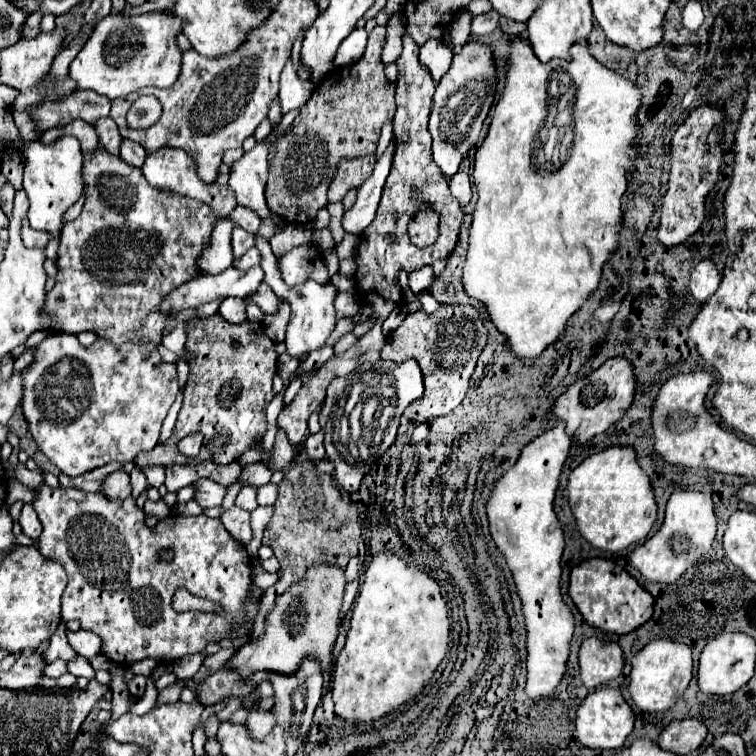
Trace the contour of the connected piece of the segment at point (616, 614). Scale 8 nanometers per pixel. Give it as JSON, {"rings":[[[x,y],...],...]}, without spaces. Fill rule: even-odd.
{"rings":[[[590,558],[574,566],[570,572],[568,596],[590,626],[612,634],[628,634],[636,630],[652,616],[654,604],[654,598],[622,566],[606,558]]]}

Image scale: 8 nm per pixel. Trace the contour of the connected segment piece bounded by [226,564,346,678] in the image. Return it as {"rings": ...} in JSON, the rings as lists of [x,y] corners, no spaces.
{"rings":[[[330,564],[312,566],[298,584],[278,598],[276,608],[266,620],[264,636],[240,648],[238,654],[226,662],[226,668],[238,672],[242,678],[248,678],[258,670],[292,674],[304,658],[316,658],[322,670],[326,670],[332,662],[332,646],[338,636],[338,610],[342,606],[344,586],[344,570]]]}

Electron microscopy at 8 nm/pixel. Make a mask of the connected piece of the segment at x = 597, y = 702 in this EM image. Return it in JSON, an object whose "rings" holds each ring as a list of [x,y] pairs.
{"rings":[[[600,686],[600,688],[592,690],[584,698],[584,702],[578,706],[574,722],[576,722],[578,740],[582,742],[582,746],[598,748],[598,750],[614,750],[614,748],[622,748],[624,740],[632,732],[634,714],[632,714],[630,706],[626,704],[624,696],[620,694],[620,690],[610,688],[610,686]]]}

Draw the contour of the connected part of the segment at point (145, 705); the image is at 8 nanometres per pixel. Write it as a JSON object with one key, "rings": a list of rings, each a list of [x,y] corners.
{"rings":[[[149,676],[147,687],[143,696],[138,700],[138,703],[130,708],[129,712],[132,712],[132,714],[136,715],[143,715],[149,712],[155,706],[158,694],[159,691],[157,690],[152,677]]]}

